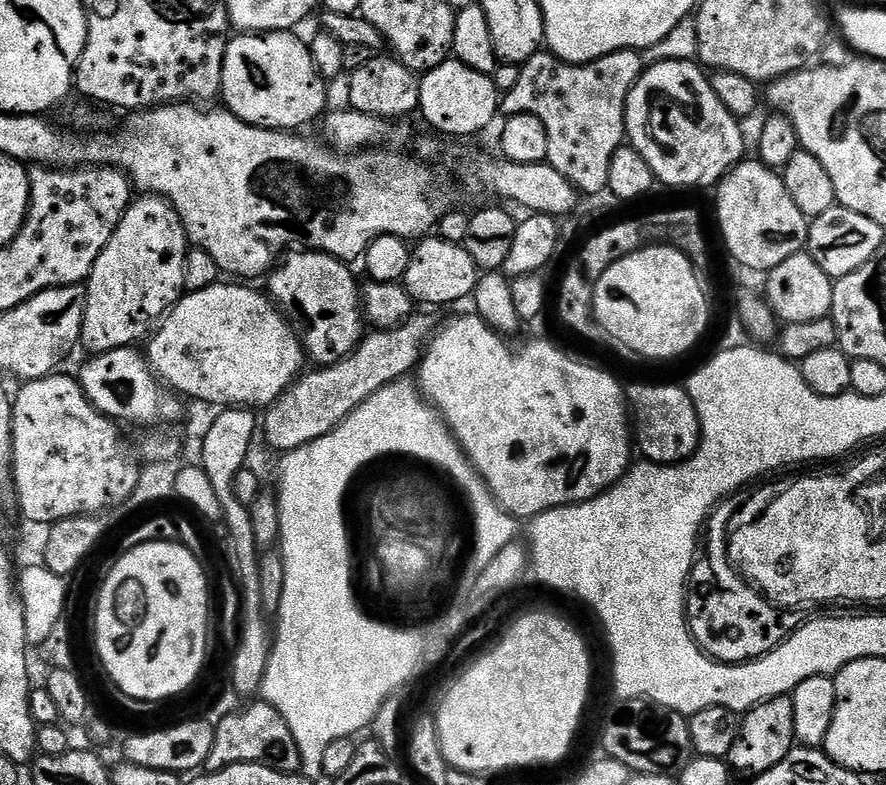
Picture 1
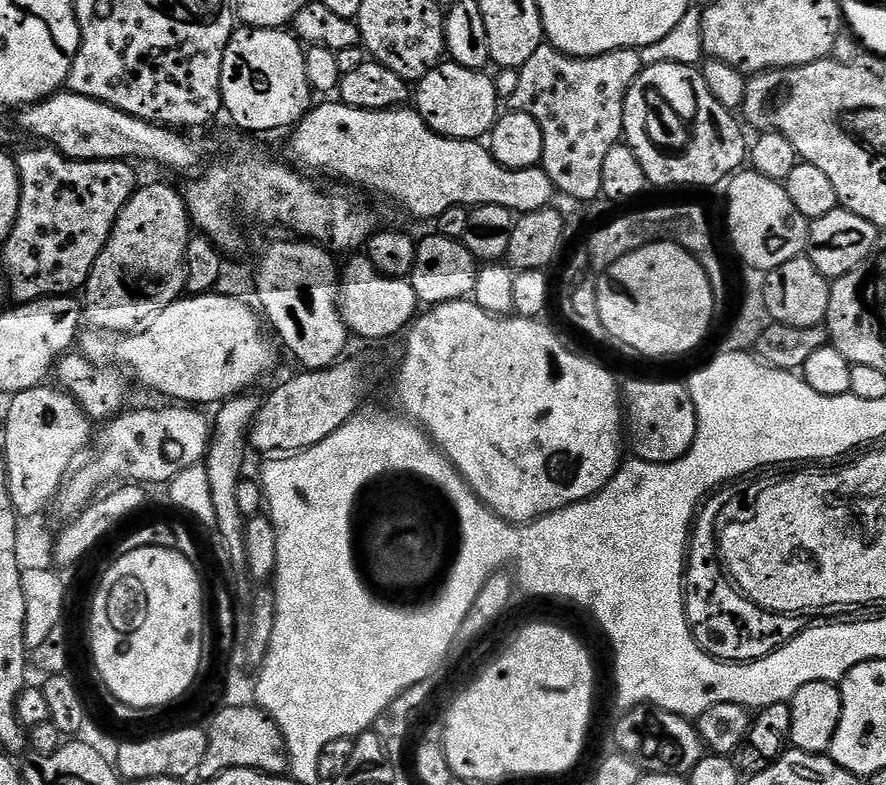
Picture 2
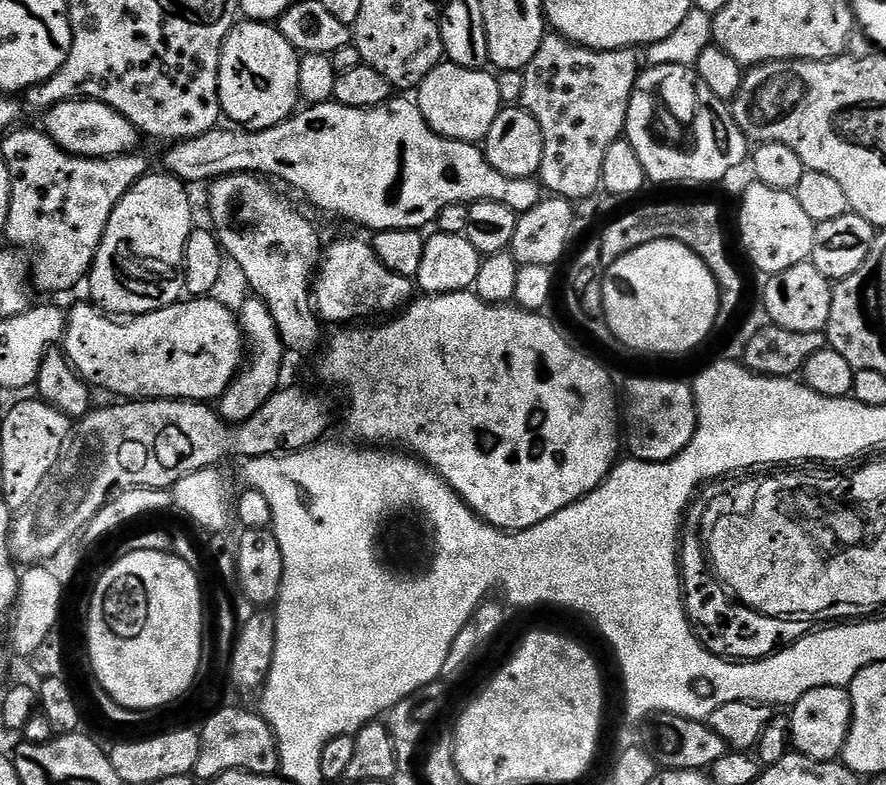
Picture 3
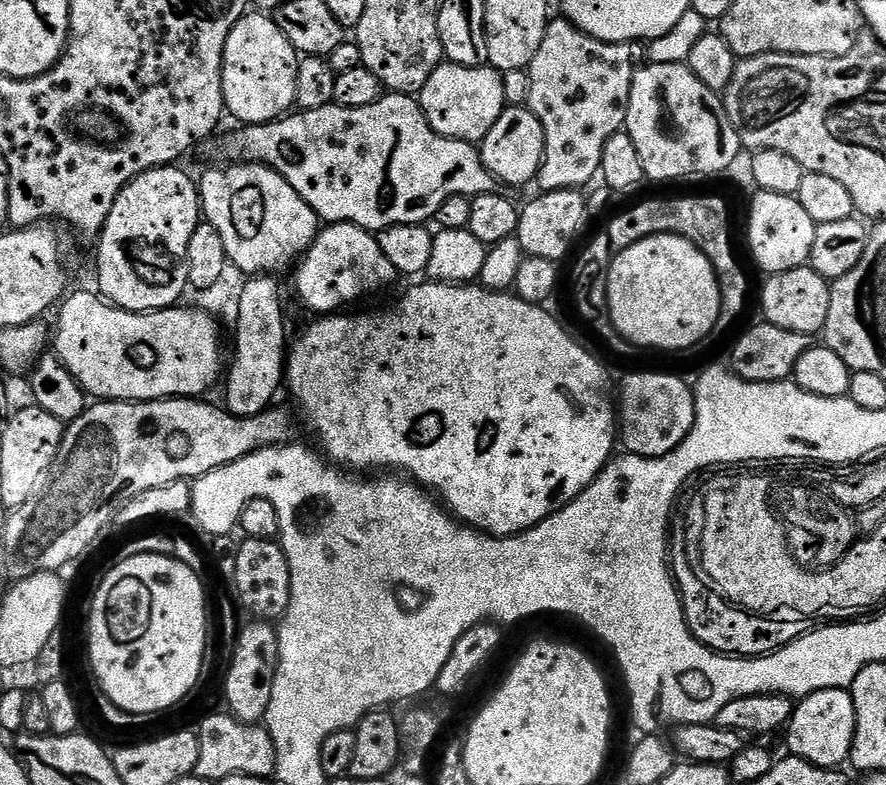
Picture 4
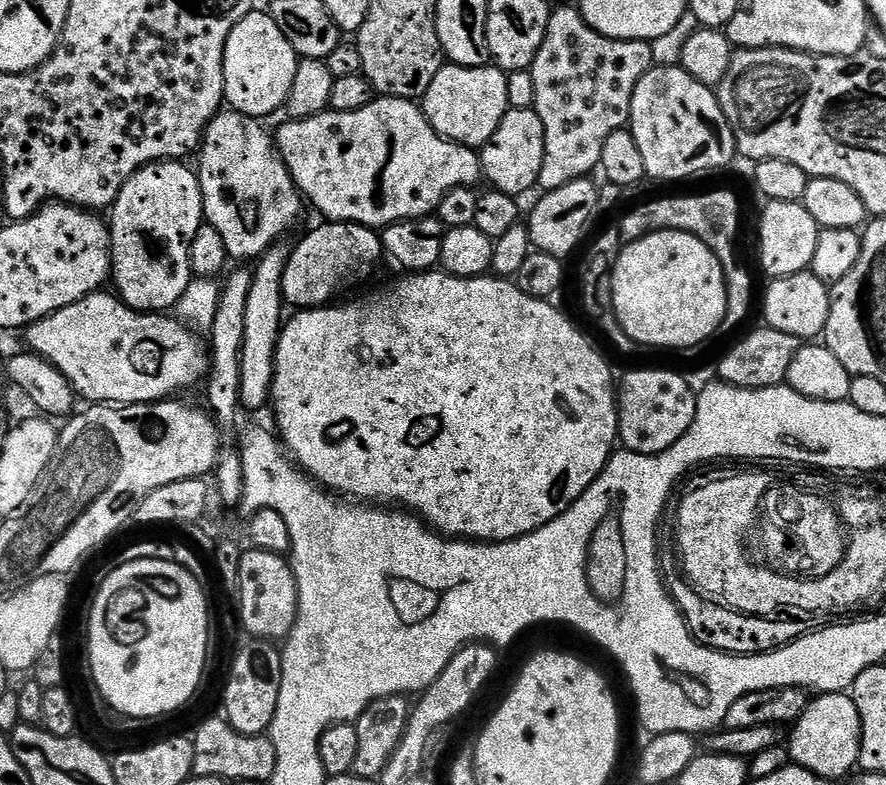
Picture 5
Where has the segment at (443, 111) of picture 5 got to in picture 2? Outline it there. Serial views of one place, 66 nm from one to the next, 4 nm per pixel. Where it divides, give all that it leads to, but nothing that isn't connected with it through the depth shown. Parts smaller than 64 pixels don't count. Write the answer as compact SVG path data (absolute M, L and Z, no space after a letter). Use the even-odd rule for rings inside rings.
M455 62L439 64L415 85L414 107L420 113L420 117L440 136L449 136L455 140L480 140L487 137L498 119L498 101L493 77L484 75L488 74L475 68L463 68Z

